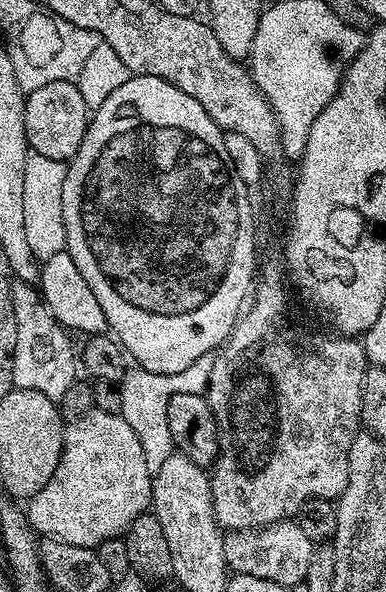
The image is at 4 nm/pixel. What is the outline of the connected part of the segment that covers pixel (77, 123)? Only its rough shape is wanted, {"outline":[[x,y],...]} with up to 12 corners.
{"outline":[[76,81],[24,99],[31,152],[65,163],[88,130]]}

